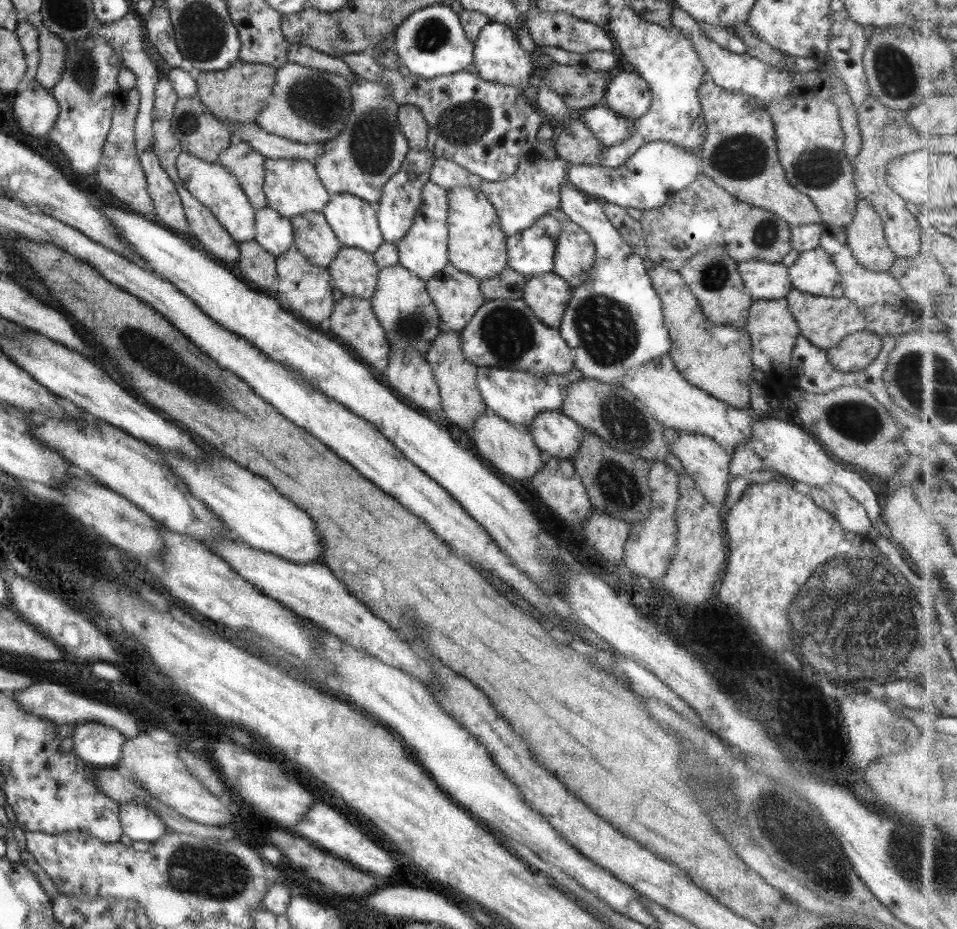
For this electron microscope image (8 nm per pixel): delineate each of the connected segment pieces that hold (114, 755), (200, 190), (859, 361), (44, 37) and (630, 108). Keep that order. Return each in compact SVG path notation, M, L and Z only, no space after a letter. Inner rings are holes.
M84 723L75 727L74 734L67 741L69 750L94 767L115 768L118 765L126 737L118 730L99 723Z
M181 151L176 161L177 173L186 190L206 205L212 214L221 222L222 227L238 244L245 241L255 241L255 210L250 204L246 193L242 190L238 179L218 162L209 163L189 152Z
M869 332L848 336L836 346L827 349L830 365L846 374L856 374L870 366L881 351L880 337Z
M44 26L38 29L39 51L41 59L38 63L35 79L46 89L52 91L61 79L65 69L67 45Z
M617 69L608 83L606 104L618 115L637 119L646 114L652 100L648 83L638 74Z

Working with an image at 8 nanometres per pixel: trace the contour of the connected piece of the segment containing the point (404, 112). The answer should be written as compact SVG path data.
M412 104L398 107L396 118L411 150L423 150L427 145L428 125L418 108Z

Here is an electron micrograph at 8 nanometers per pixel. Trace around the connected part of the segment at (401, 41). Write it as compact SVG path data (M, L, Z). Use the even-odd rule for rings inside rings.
M444 4L430 5L410 13L395 30L396 53L412 75L425 79L468 70L474 45L466 38L457 12Z

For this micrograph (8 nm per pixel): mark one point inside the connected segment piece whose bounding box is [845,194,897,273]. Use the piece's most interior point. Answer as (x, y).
(865, 234)

